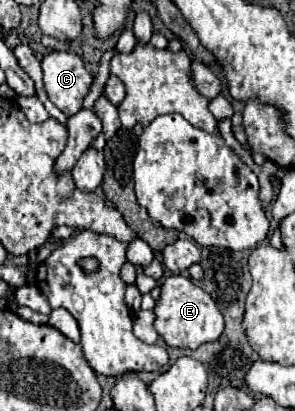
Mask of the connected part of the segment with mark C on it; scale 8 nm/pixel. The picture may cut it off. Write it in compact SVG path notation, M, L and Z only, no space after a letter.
M52 51L41 62L43 82L49 100L63 112L75 114L91 90L93 76L81 56L68 51Z

